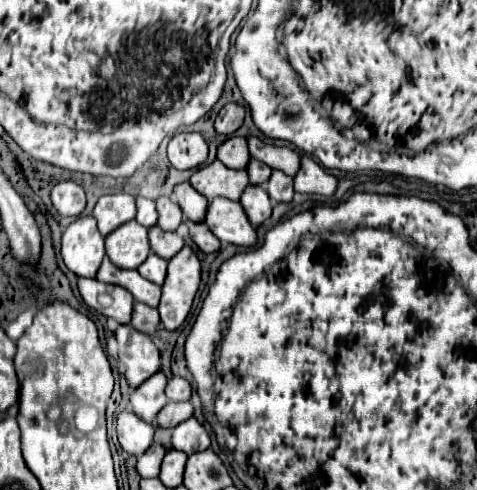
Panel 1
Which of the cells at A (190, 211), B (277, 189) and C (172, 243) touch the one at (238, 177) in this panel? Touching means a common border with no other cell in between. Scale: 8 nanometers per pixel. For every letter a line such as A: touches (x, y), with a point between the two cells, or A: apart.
A: touches (198, 193)
B: apart
C: apart

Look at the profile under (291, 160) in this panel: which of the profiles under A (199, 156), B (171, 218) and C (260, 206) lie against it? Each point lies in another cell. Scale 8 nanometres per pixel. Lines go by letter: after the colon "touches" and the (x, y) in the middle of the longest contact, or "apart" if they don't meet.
A: apart
B: apart
C: apart

